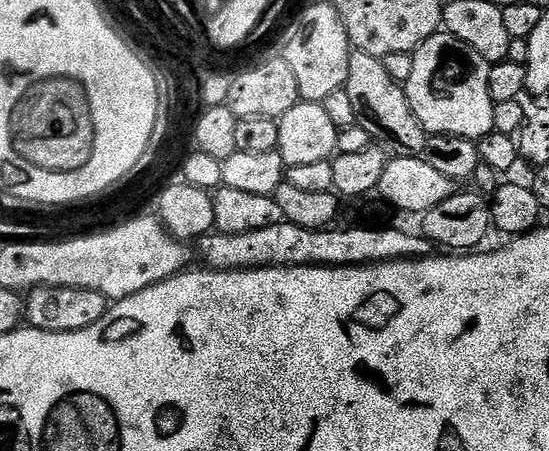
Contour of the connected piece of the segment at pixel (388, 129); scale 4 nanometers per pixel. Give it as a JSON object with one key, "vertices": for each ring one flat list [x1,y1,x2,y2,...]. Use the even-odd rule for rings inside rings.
{"vertices":[[353,49,350,56,350,72,346,76,344,89,354,104,358,126,369,133,381,147,396,146,400,156,423,155,429,140,429,133,422,128,418,116,410,108,408,93,401,83,394,81,382,58,375,58,366,52]]}

